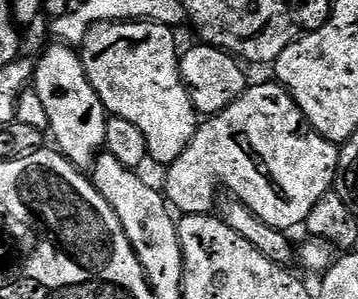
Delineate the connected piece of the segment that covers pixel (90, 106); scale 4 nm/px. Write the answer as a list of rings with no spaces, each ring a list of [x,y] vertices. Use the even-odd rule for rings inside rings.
[[[57,44],[61,46],[49,46],[41,54],[41,59],[36,59],[33,67],[32,89],[37,91],[43,108],[47,111],[49,121],[48,133],[53,134],[56,149],[62,154],[72,166],[85,172],[97,161],[97,155],[105,150],[105,133],[109,118],[105,105],[99,100],[95,88],[91,88],[91,80],[87,80],[85,66],[81,63],[81,55],[72,45]]]

